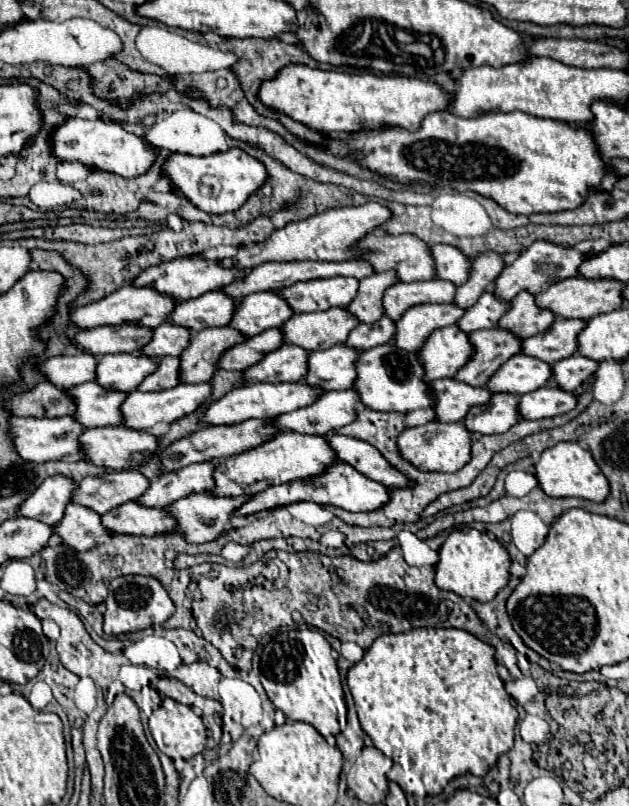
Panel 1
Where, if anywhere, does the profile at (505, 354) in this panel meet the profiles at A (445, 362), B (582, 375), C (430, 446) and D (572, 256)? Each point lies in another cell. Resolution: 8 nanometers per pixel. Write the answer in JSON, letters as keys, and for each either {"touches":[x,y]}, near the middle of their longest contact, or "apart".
{"A":{"touches":[471,356]},"B":"apart","C":"apart","D":"apart"}

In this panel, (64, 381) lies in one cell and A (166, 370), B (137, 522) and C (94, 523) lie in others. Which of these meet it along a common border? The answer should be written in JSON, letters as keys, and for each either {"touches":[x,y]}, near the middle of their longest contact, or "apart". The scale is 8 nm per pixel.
{"A":"apart","B":"apart","C":"apart"}

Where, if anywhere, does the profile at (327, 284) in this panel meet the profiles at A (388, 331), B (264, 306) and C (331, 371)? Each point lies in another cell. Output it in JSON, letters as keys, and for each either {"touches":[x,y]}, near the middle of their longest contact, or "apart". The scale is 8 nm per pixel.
{"A":"apart","B":{"touches":[286,300]},"C":"apart"}

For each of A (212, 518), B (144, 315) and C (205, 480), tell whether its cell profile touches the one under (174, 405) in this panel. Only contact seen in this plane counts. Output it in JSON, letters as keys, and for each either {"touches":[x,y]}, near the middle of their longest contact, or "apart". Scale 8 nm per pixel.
{"A":"apart","B":"apart","C":"apart"}

